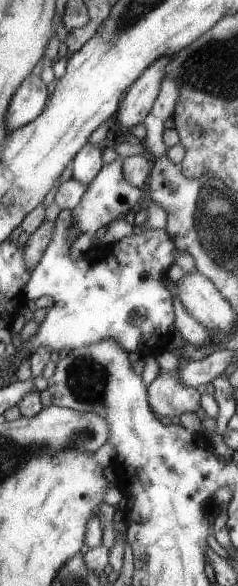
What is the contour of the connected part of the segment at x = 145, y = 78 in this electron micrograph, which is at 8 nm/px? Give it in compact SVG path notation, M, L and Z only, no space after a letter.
M171 55L161 57L152 62L135 81L132 82L124 100L120 102L120 108L114 116L117 126L123 130L129 130L135 124L142 122L147 116L153 100L157 96L159 83L167 70L168 60Z

